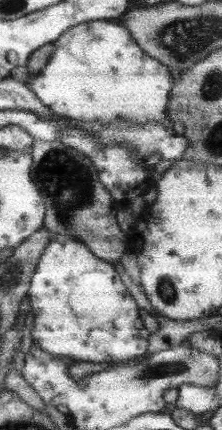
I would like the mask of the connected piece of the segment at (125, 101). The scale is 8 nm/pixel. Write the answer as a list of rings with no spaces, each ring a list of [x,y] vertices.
[[[110,20],[83,22],[67,29],[53,43],[55,48],[51,52],[51,61],[39,77],[31,81],[33,91],[53,113],[75,122],[95,121],[103,127],[114,123],[117,118],[127,118],[130,125],[167,121],[167,102],[175,83],[174,78],[168,66],[139,48],[137,40],[123,24]]]

